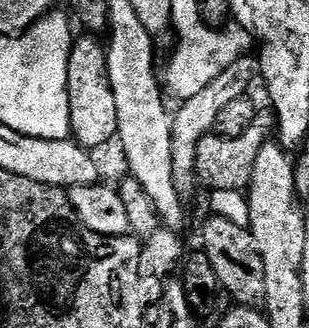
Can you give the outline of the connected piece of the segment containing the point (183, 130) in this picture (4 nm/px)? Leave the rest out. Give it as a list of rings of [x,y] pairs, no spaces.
[[[246,56],[240,58],[235,64],[231,64],[231,68],[227,68],[223,72],[219,72],[219,76],[215,76],[215,80],[211,80],[211,84],[207,84],[207,88],[203,88],[203,92],[197,93],[196,96],[184,99],[180,103],[181,106],[172,115],[173,120],[173,178],[177,182],[178,187],[186,188],[192,182],[195,182],[197,172],[197,149],[199,144],[207,135],[214,133],[219,120],[219,112],[223,112],[223,108],[227,104],[231,104],[231,100],[239,100],[246,97],[250,93],[249,85],[259,78],[259,62],[256,57]]]

